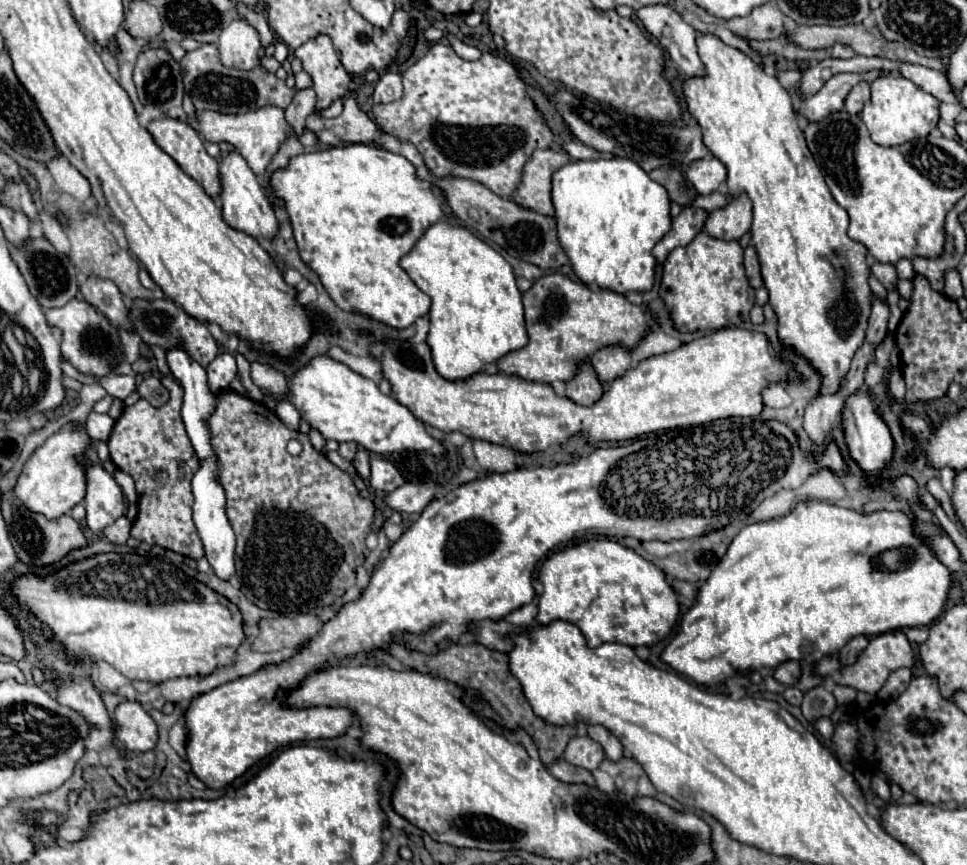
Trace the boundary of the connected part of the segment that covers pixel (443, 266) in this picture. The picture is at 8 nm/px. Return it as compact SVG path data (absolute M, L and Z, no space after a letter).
M448 220L432 224L414 244L414 248L400 260L400 266L412 278L412 282L432 298L430 332L426 344L432 350L436 370L448 380L464 380L466 376L474 376L484 364L494 364L504 354L528 344L522 294L516 288L512 266L492 246L476 238L468 228L450 224Z

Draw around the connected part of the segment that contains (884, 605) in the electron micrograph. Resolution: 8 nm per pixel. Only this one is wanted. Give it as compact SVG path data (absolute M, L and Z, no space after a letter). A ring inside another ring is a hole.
M820 500L798 502L790 514L748 524L734 536L728 552L698 588L696 602L682 616L680 628L662 650L660 660L678 674L708 688L726 682L728 664L738 674L762 668L774 670L788 660L814 664L828 654L836 654L854 636L878 636L904 626L926 626L934 622L942 612L950 584L950 570L914 534L912 516L906 512L882 510L860 514ZM886 550L900 552L900 566L894 572L882 560Z

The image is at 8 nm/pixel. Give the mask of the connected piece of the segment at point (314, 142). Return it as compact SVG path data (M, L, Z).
M304 130L304 132L298 136L298 140L300 140L300 144L302 144L304 148L308 148L308 150L314 150L314 148L320 146L318 136L316 136L314 132L310 132L310 130Z

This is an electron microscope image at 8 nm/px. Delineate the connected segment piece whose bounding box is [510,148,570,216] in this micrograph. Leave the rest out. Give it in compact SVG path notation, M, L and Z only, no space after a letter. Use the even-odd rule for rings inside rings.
M534 150L530 160L522 168L522 180L510 198L514 204L526 210L534 210L542 216L554 216L554 206L550 198L550 176L570 160L568 154L560 150Z

